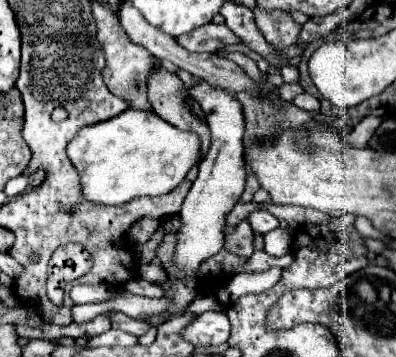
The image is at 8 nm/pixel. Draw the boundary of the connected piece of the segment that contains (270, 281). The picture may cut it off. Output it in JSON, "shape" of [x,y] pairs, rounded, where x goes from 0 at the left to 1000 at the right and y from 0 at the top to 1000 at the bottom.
{"shape":[[[677,751],[667,762],[641,762],[641,768],[596,768],[586,773],[586,784],[571,801],[576,818],[576,840],[596,846],[601,829],[616,824],[646,824],[646,818],[672,818],[682,807],[692,807],[707,784],[707,751]]]}

